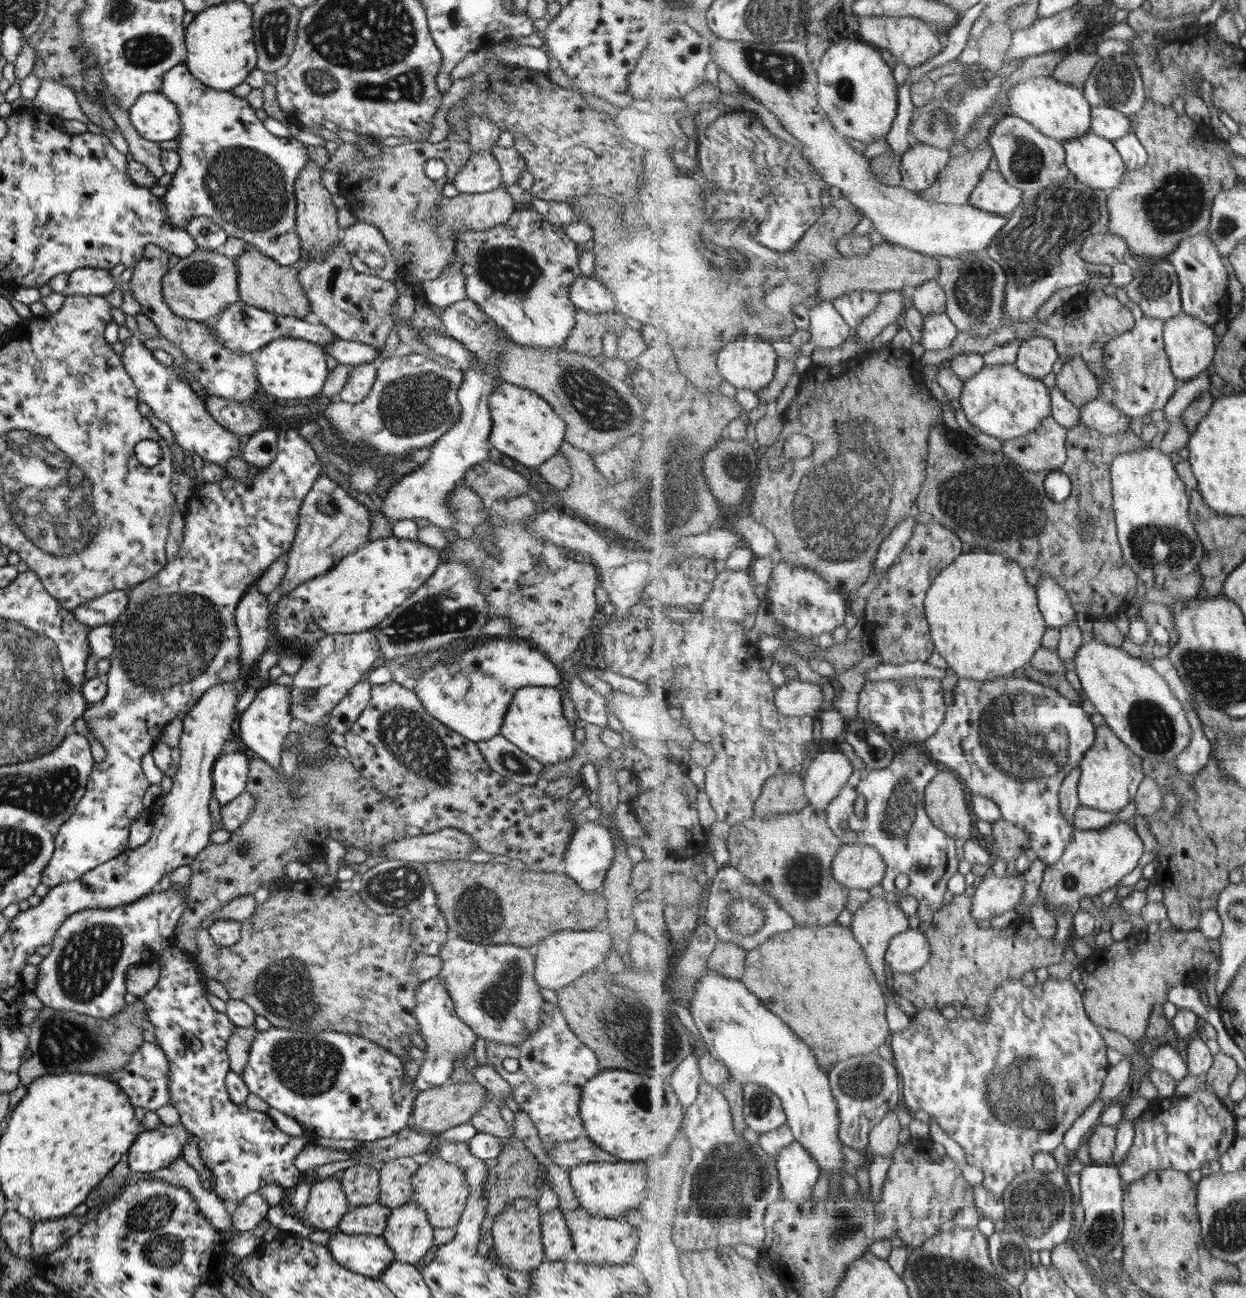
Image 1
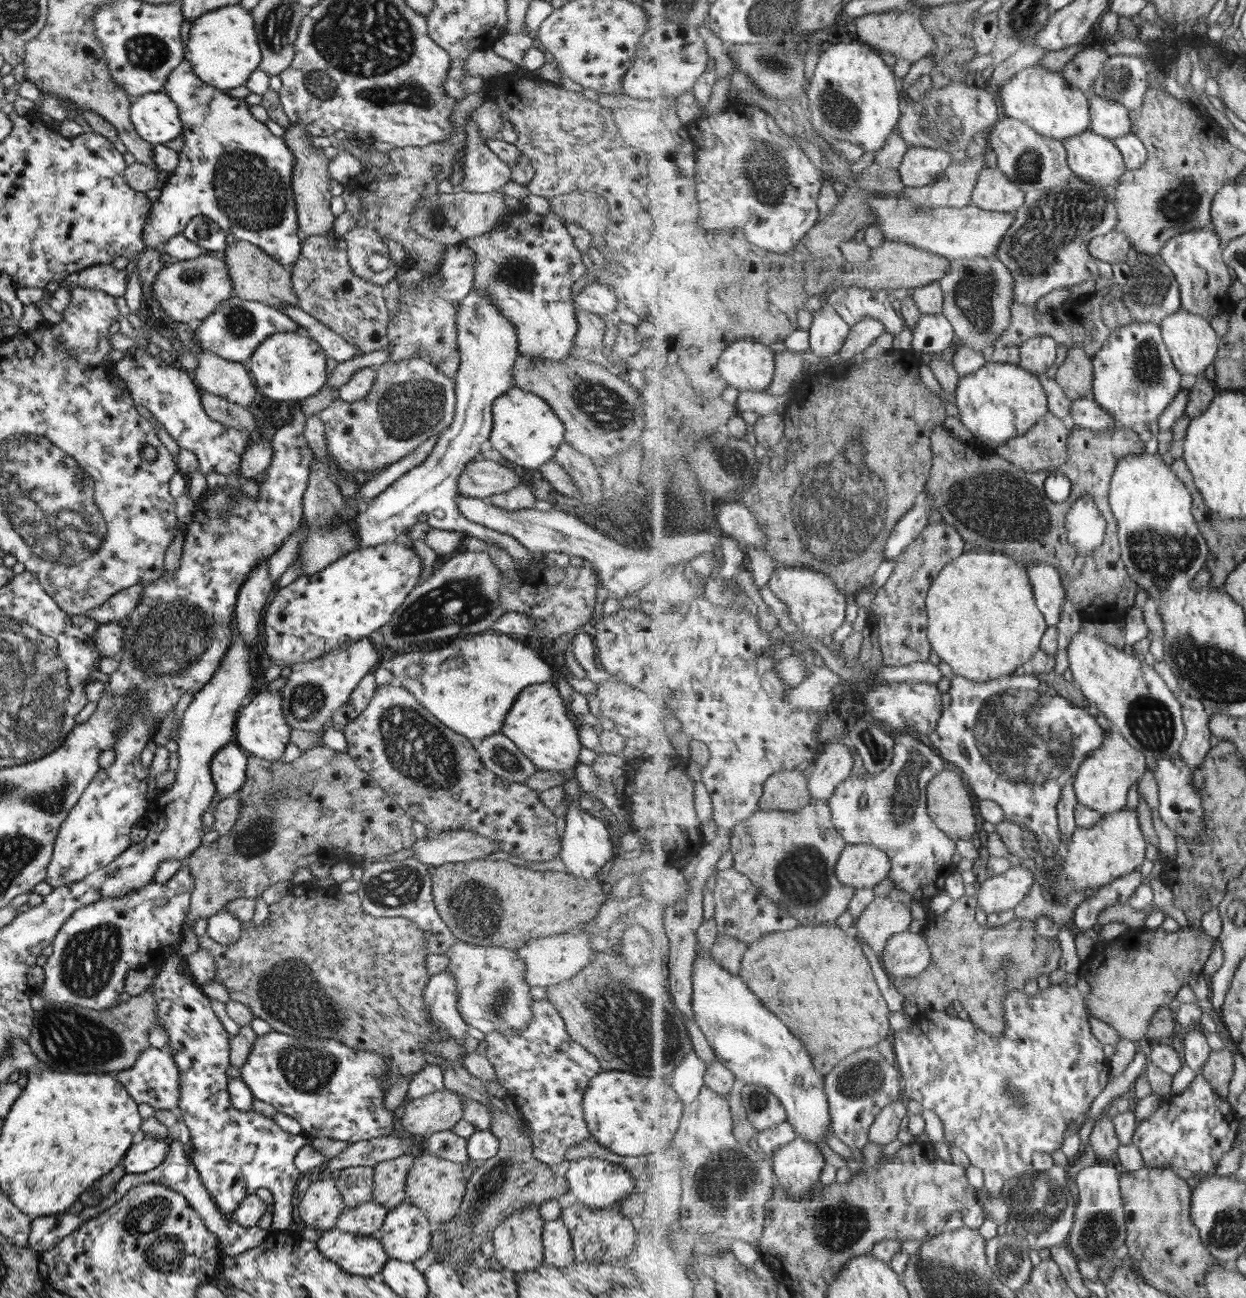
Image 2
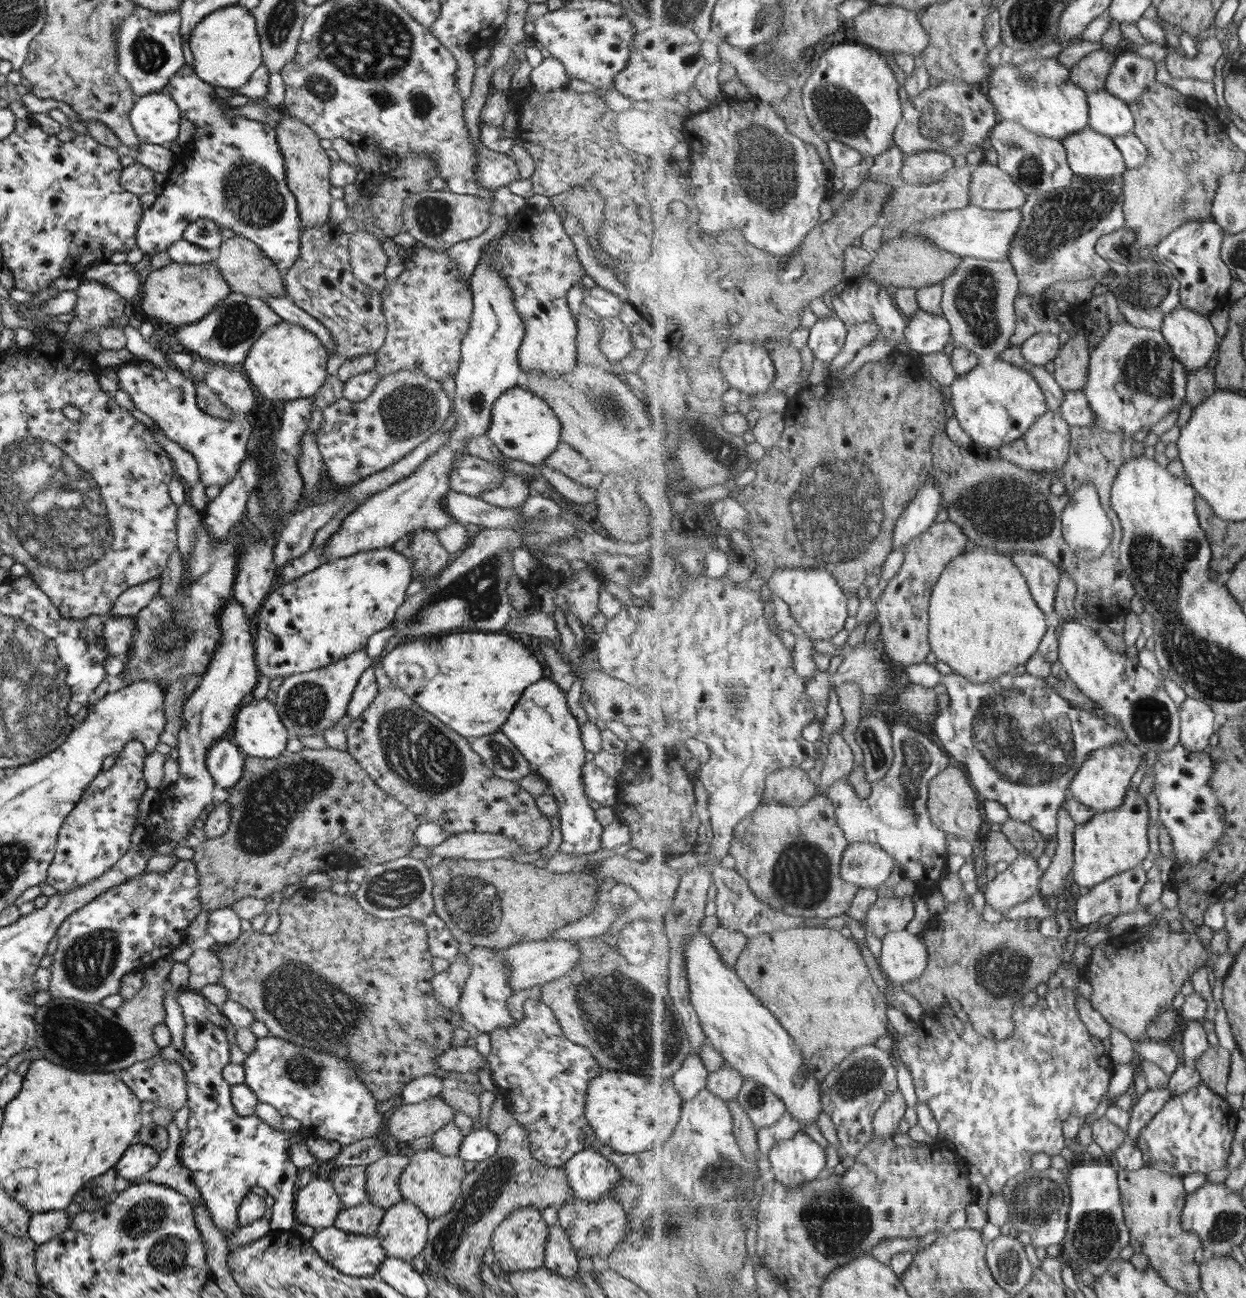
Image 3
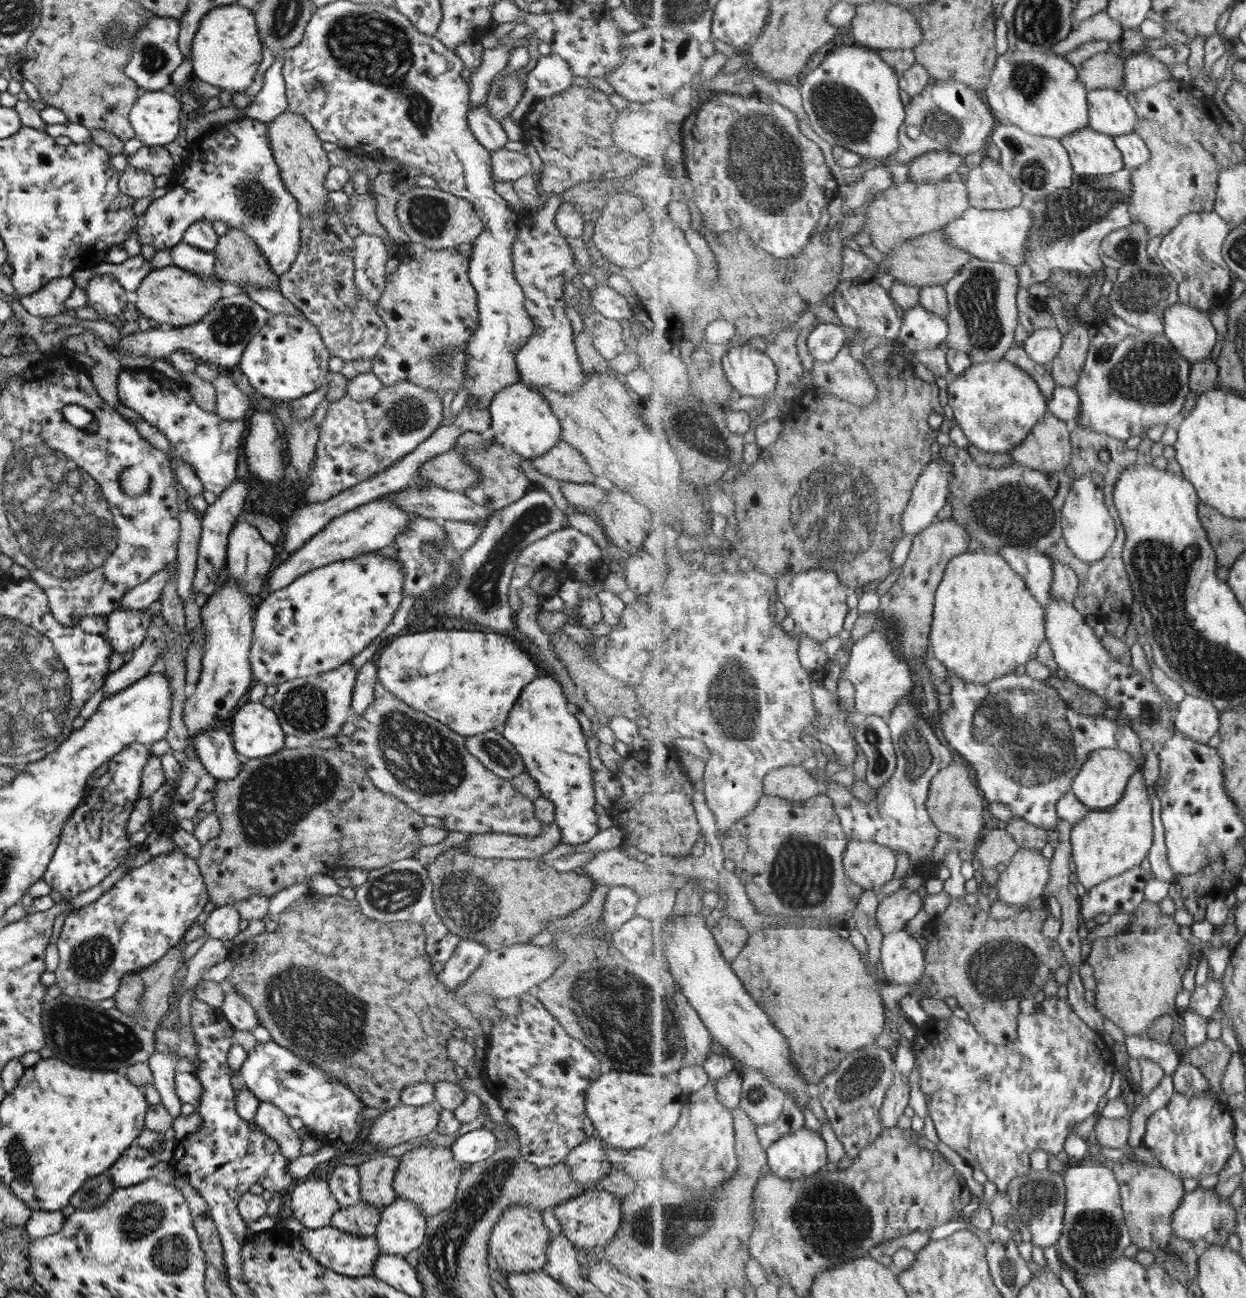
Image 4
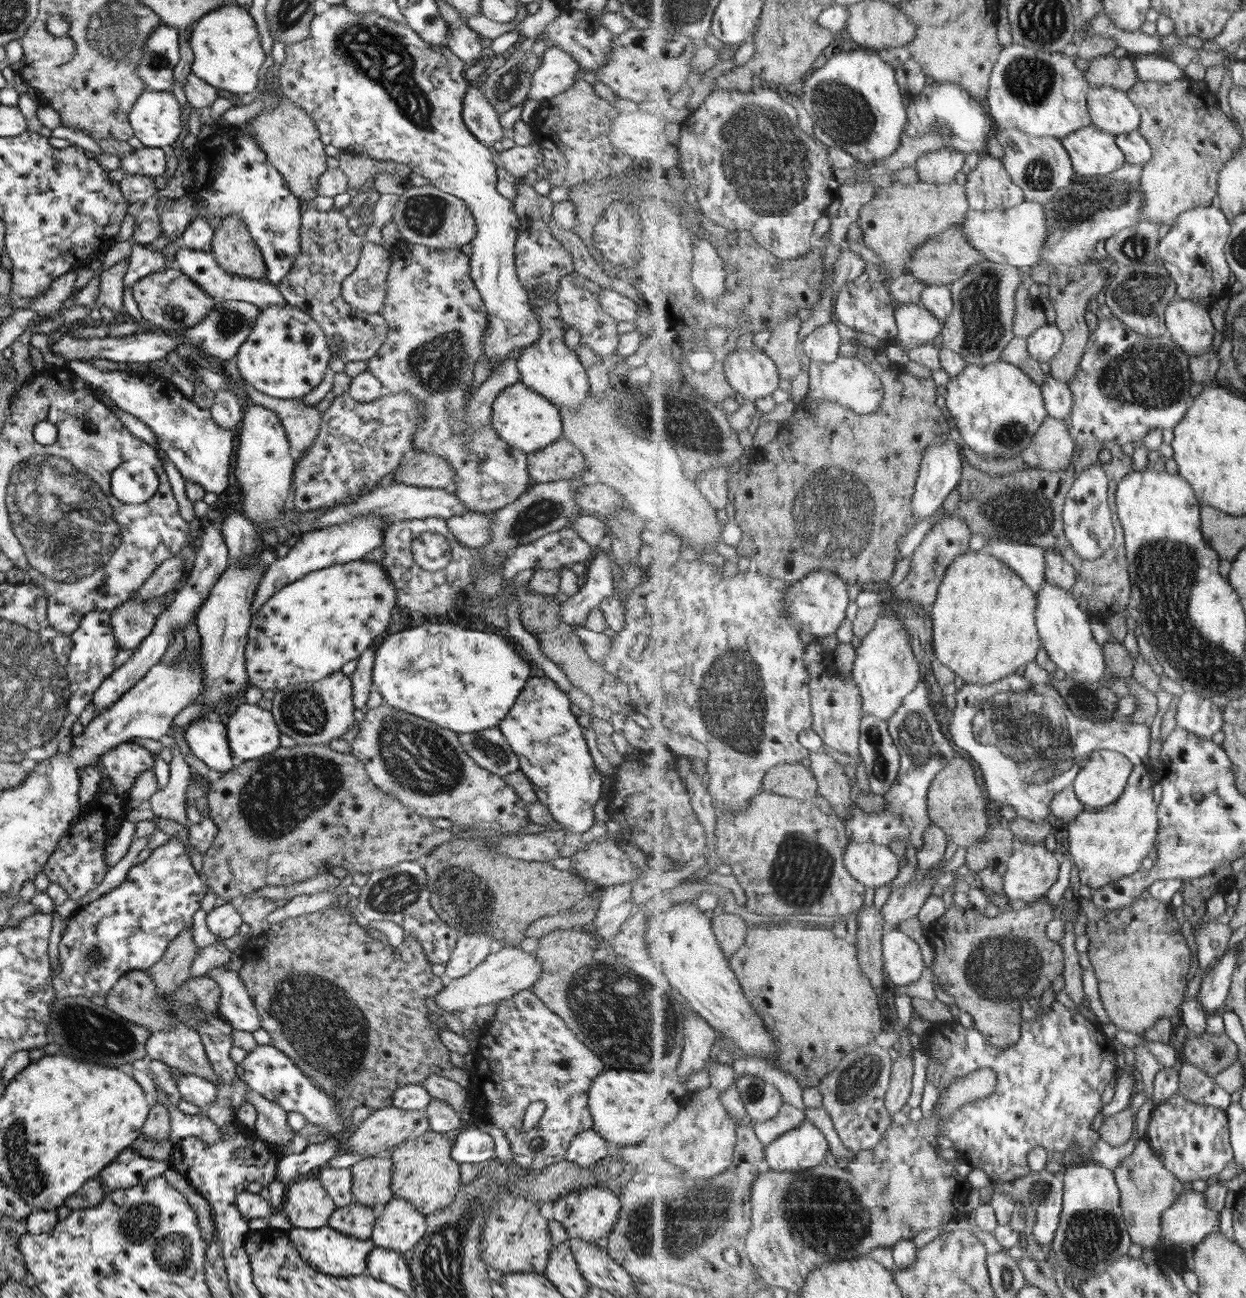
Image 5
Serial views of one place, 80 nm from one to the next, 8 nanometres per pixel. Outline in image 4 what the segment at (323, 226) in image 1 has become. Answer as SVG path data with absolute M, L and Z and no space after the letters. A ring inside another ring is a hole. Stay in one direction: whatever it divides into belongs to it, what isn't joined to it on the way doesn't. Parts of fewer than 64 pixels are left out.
M289 110L278 114L264 125L280 179L283 181L285 190L290 192L297 201L301 218L323 213L323 202L328 198L323 181L330 165L325 157L326 152L321 147L322 140L303 116Z

